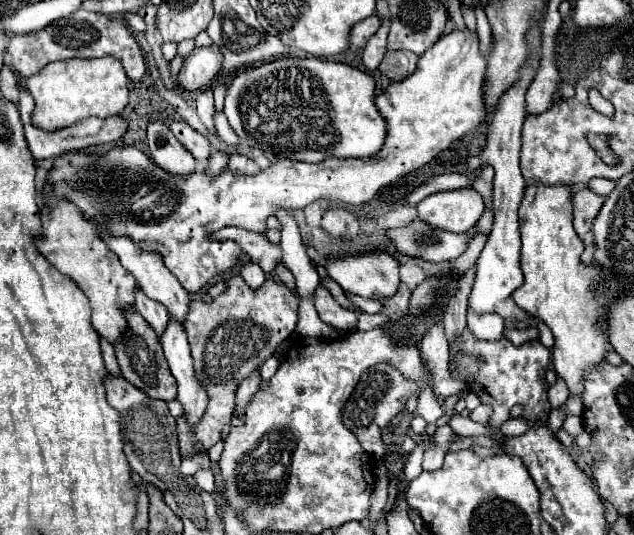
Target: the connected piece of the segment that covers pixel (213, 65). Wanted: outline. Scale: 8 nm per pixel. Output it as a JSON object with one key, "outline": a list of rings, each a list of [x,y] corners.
{"outline":[[[216,44],[210,48],[194,48],[178,74],[178,86],[184,92],[196,94],[198,90],[212,86],[212,78],[216,80],[218,70],[222,70],[222,54]]]}

